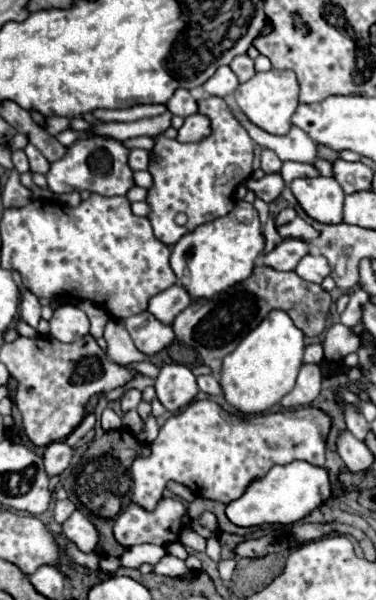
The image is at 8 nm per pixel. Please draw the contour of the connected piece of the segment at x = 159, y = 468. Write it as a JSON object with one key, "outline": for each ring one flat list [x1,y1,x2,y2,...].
{"outline":[[194,401,160,427,150,457,134,461,132,499,144,509,154,509,162,497,164,485,172,479,186,485,198,497,236,501,244,495,248,485,264,477,272,465,286,465,296,459,324,465,330,429,332,417,318,407,236,417,226,413,216,401]]}

